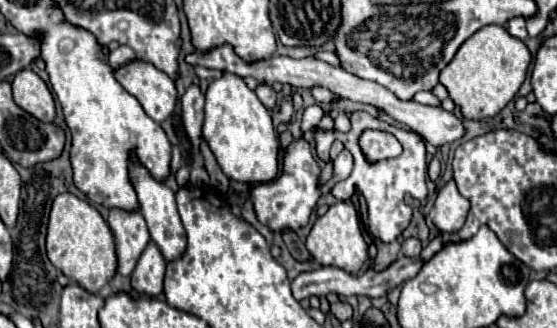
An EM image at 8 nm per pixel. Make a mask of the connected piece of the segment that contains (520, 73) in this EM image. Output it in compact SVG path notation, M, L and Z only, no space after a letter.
M485 25L459 47L439 79L467 119L485 119L497 115L515 97L527 77L531 59L525 41L513 39L503 25Z

